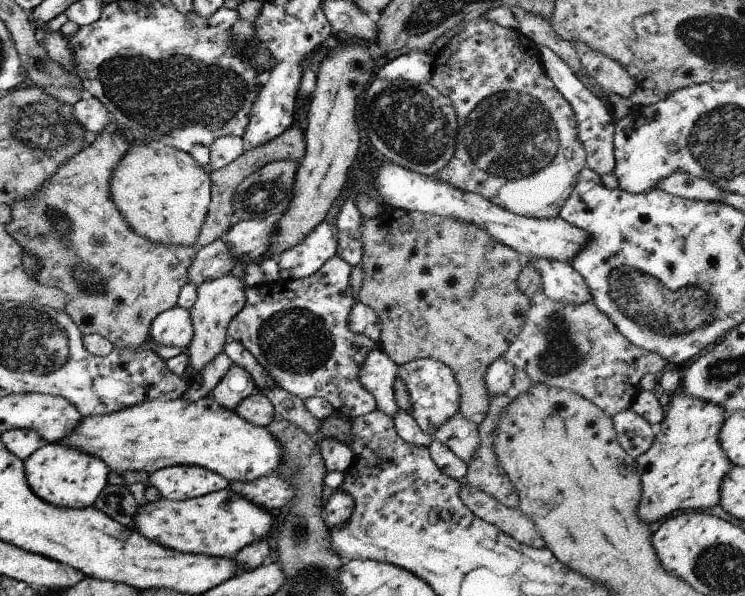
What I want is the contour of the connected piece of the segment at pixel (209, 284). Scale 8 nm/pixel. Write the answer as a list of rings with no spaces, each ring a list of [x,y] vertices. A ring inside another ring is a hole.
[[[240,272],[222,275],[220,278],[203,282],[197,288],[197,299],[192,305],[190,318],[193,324],[192,342],[187,346],[189,365],[196,372],[201,373],[203,368],[223,352],[227,343],[229,322],[245,305],[245,284]]]

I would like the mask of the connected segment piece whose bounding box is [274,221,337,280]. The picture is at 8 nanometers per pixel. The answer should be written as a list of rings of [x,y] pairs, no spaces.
[[[322,221],[298,245],[274,260],[279,266],[282,280],[309,277],[321,269],[321,266],[337,254],[337,226]]]

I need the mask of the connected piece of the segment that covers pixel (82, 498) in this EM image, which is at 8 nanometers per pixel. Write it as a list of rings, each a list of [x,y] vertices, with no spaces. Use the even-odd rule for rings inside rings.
[[[46,443],[23,461],[23,465],[32,492],[57,507],[83,509],[93,506],[109,483],[110,470],[101,458],[60,443]]]

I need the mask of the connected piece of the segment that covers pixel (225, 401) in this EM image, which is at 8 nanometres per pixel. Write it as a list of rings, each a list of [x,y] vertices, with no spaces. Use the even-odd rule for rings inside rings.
[[[232,365],[211,390],[211,394],[218,404],[234,411],[247,396],[254,394],[255,390],[250,373],[238,365]]]

